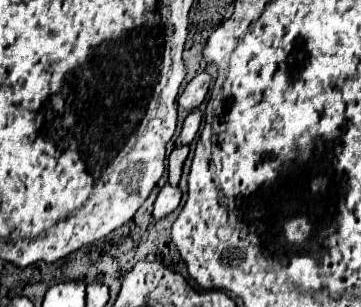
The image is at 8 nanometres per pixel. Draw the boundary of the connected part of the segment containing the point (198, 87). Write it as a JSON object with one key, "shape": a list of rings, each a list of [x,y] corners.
{"shape":[[[198,74],[196,78],[192,78],[188,82],[188,86],[184,88],[184,92],[180,94],[180,98],[178,98],[180,108],[184,108],[184,110],[198,108],[204,102],[206,94],[208,94],[210,82],[212,82],[212,76],[210,74]]]}

